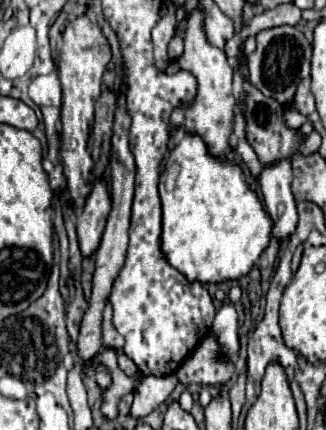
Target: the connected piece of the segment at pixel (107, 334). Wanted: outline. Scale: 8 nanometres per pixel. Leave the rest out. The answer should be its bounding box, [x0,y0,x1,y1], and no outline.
[102,302,124,348]

